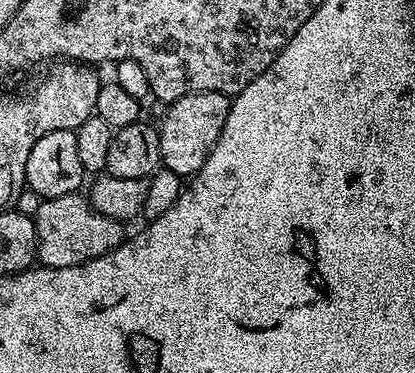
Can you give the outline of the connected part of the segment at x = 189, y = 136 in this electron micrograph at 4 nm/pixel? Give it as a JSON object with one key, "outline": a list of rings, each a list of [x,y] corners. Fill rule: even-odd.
{"outline":[[[219,92],[188,94],[168,103],[166,116],[159,122],[159,148],[161,166],[182,176],[192,176],[207,160],[211,148],[223,132],[223,124],[229,115],[230,95]]]}

